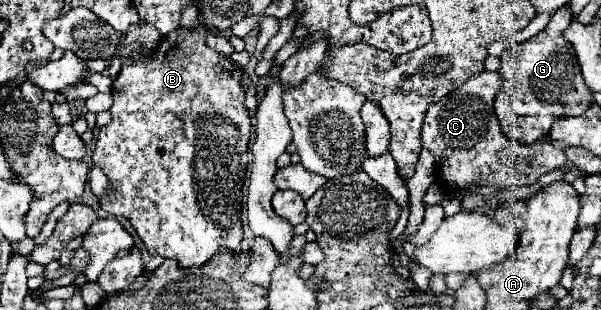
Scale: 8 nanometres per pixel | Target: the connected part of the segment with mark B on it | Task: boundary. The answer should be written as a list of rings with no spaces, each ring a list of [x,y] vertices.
[[[198,25],[194,29],[186,29],[180,27],[170,35],[164,35],[160,39],[160,43],[156,45],[154,51],[150,51],[148,55],[142,55],[140,59],[122,59],[122,71],[118,75],[118,79],[114,79],[112,85],[112,95],[114,95],[114,105],[110,109],[112,113],[112,123],[102,127],[98,133],[98,141],[96,141],[96,149],[92,155],[94,165],[98,165],[110,185],[112,185],[112,193],[100,197],[100,207],[106,213],[112,215],[124,215],[126,219],[130,219],[130,223],[134,225],[134,229],[138,231],[138,235],[142,237],[146,249],[152,255],[162,255],[168,259],[176,259],[180,263],[180,267],[202,267],[204,263],[210,261],[210,257],[220,249],[220,247],[228,247],[234,253],[240,253],[240,241],[242,241],[242,221],[240,221],[240,201],[242,201],[242,183],[244,183],[244,175],[246,175],[246,151],[248,151],[248,139],[252,133],[252,123],[250,121],[226,121],[226,75],[218,77],[216,81],[210,83],[210,69],[226,69],[226,57],[224,55],[210,55],[210,47],[206,45],[206,35],[210,33],[210,29],[206,29],[204,25]]]

